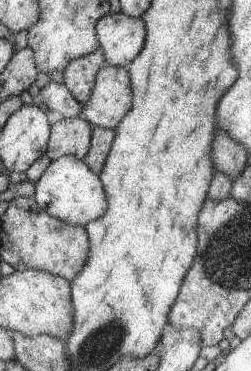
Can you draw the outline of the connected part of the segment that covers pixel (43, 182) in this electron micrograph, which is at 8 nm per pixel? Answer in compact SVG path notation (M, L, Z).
M72 155L61 156L51 162L40 179L35 182L33 198L54 218L70 226L82 226L82 228L102 218L106 210L104 184L101 182L100 175L82 159Z

